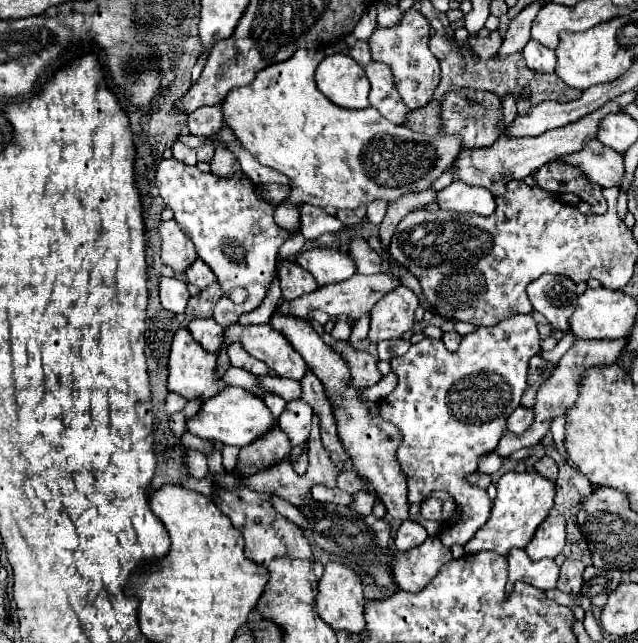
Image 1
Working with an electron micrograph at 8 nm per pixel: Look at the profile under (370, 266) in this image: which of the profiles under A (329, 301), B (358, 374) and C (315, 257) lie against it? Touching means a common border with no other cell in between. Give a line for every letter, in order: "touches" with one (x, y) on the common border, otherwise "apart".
A: touches (368, 274)
B: apart
C: touches (353, 260)

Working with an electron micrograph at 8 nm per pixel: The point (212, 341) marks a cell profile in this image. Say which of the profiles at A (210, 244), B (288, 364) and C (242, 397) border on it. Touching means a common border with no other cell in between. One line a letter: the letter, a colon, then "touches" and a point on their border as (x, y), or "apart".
A: touches (218, 322)
B: touches (224, 339)
C: apart

